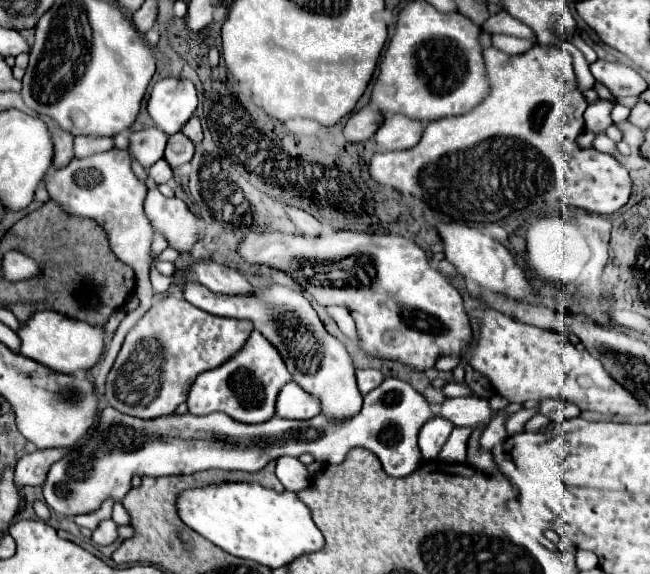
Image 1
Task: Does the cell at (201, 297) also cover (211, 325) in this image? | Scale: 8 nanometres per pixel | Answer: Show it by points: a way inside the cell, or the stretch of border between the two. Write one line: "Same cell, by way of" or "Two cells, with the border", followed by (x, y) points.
Two cells, with the border (182, 299), (190, 302), (194, 307), (215, 316), (250, 320), (254, 324), (254, 329)

